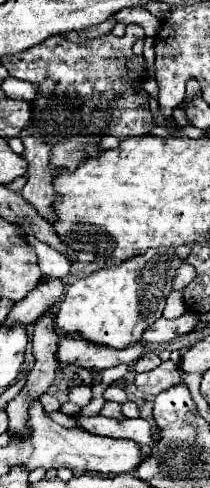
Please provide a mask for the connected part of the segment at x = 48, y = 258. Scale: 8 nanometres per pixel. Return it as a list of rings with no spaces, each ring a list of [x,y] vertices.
[[[36,242],[34,248],[36,248],[36,254],[38,254],[38,258],[40,258],[38,264],[40,264],[40,270],[42,270],[44,276],[64,278],[64,276],[70,274],[72,262],[70,262],[64,254],[52,250],[50,246],[44,246],[42,242]]]

